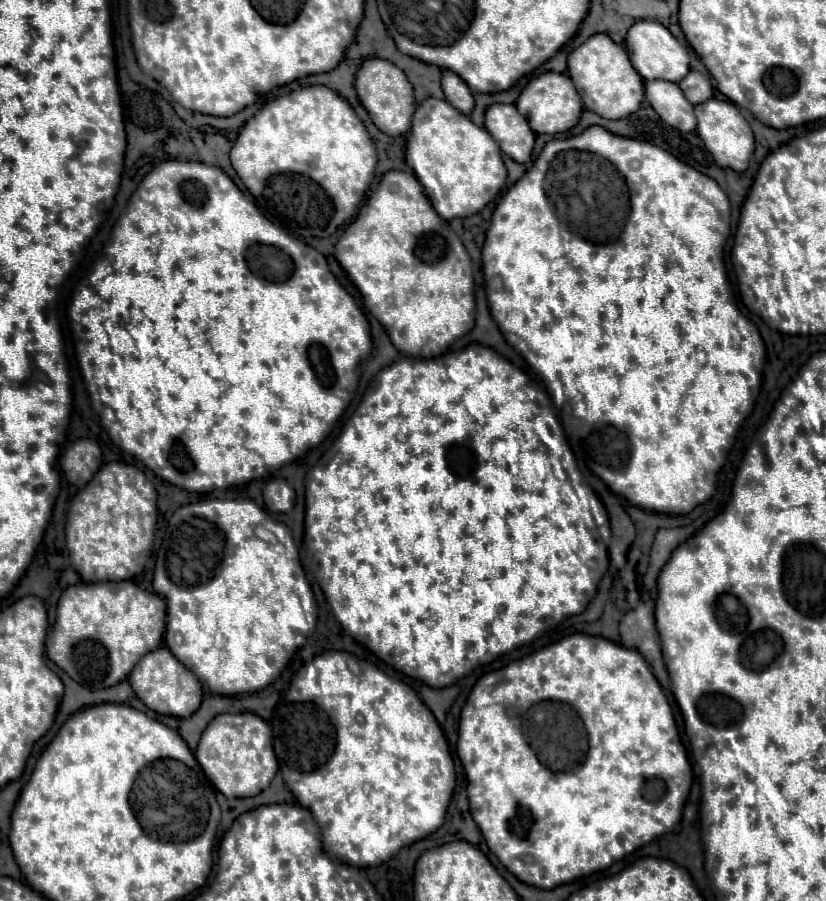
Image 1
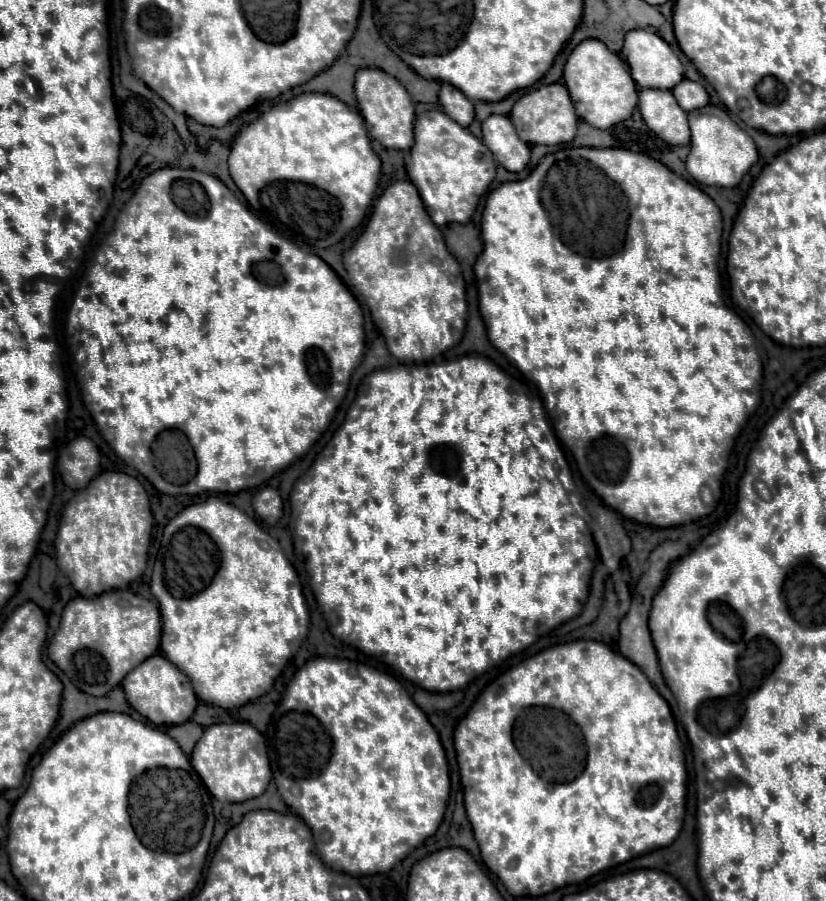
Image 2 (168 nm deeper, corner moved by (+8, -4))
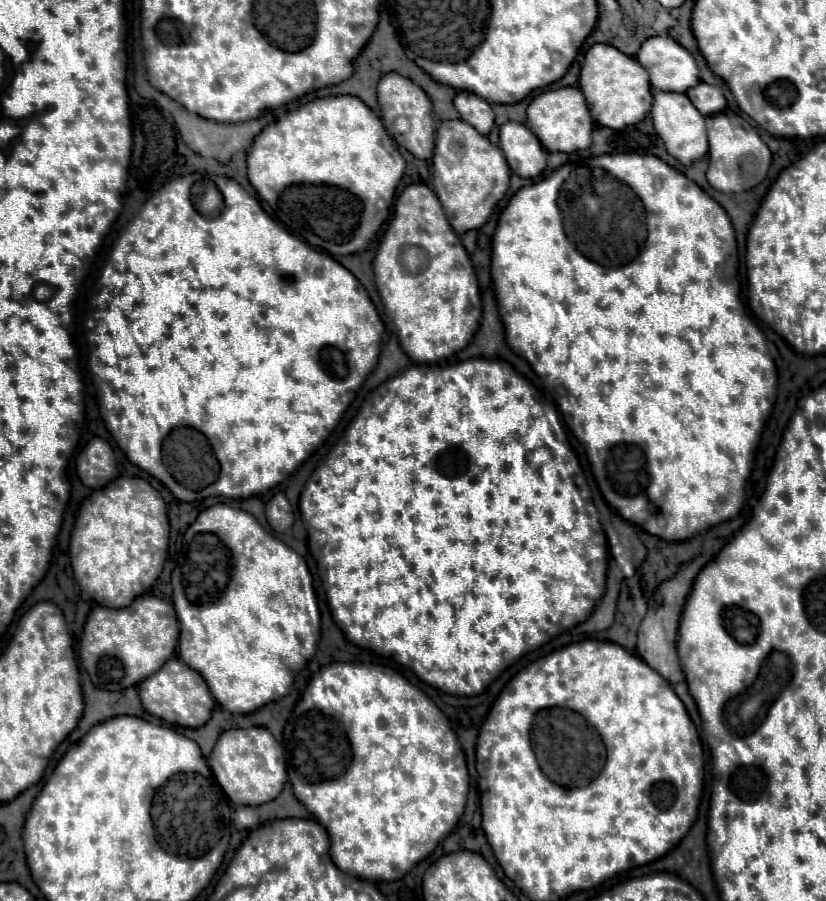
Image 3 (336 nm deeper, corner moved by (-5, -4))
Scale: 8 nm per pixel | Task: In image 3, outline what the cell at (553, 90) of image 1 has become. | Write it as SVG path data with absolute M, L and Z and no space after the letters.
M562 87L554 91L544 91L532 99L528 107L528 125L538 135L540 143L548 151L582 151L592 143L592 119L586 107L584 95L578 87Z

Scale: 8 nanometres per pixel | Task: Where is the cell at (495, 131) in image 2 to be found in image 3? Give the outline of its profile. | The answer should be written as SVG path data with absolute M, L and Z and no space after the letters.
M506 121L500 125L500 149L510 169L520 177L538 177L546 167L548 151L538 143L530 127L522 123Z

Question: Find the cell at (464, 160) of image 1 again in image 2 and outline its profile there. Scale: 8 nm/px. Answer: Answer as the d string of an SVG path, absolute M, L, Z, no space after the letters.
M431 109L415 121L415 145L409 153L407 171L435 225L467 223L477 207L477 203L467 201L477 201L489 189L495 179L495 161L469 129L453 123L443 111Z

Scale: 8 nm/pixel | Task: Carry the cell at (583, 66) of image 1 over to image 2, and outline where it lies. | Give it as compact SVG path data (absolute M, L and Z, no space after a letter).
M597 39L581 41L573 49L573 53L565 63L563 79L565 79L565 85L569 87L579 119L587 121L597 129L607 129L611 125L617 125L629 119L633 109L637 107L637 87L629 75L627 65L617 53L609 51Z

